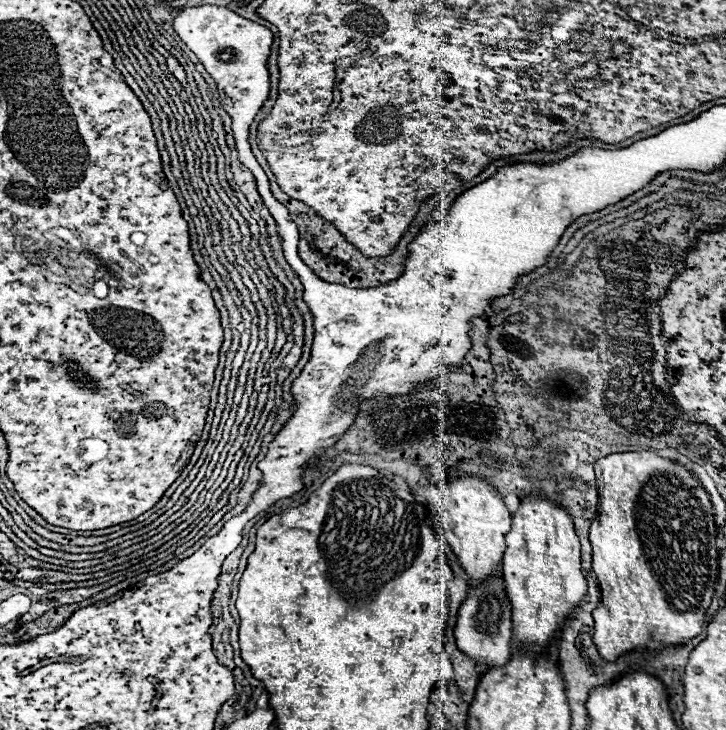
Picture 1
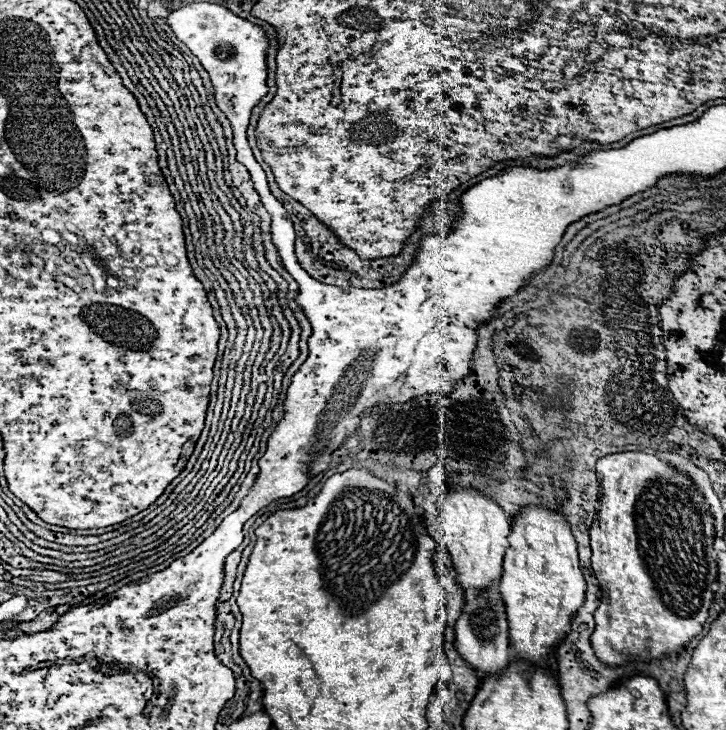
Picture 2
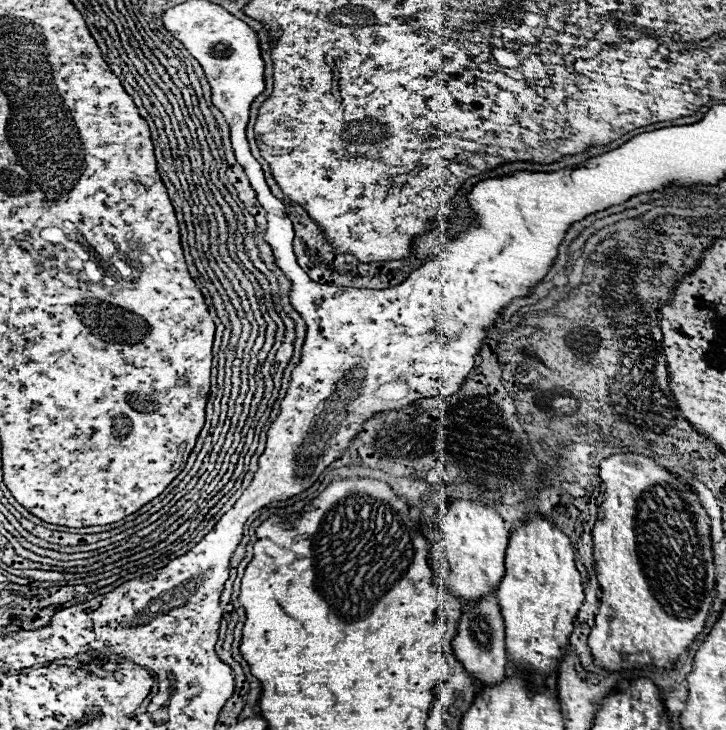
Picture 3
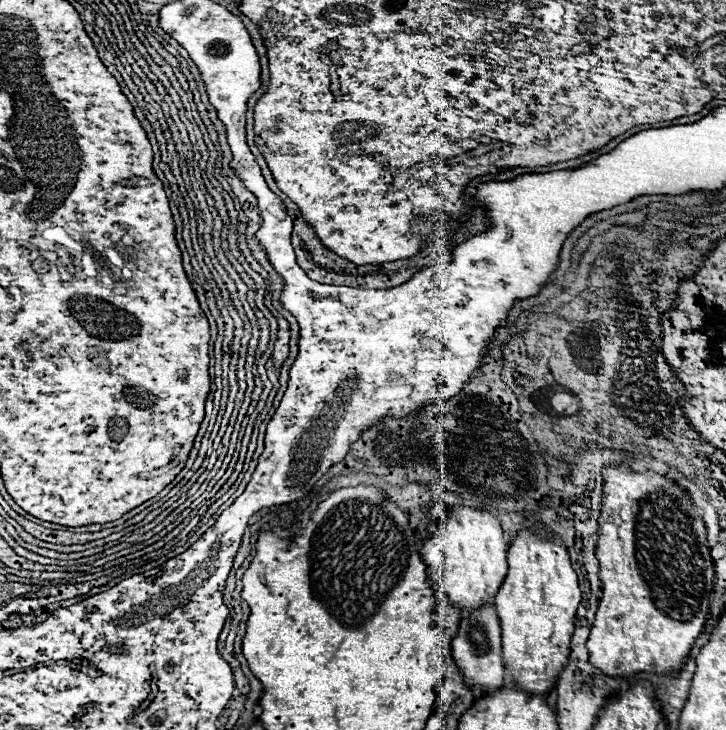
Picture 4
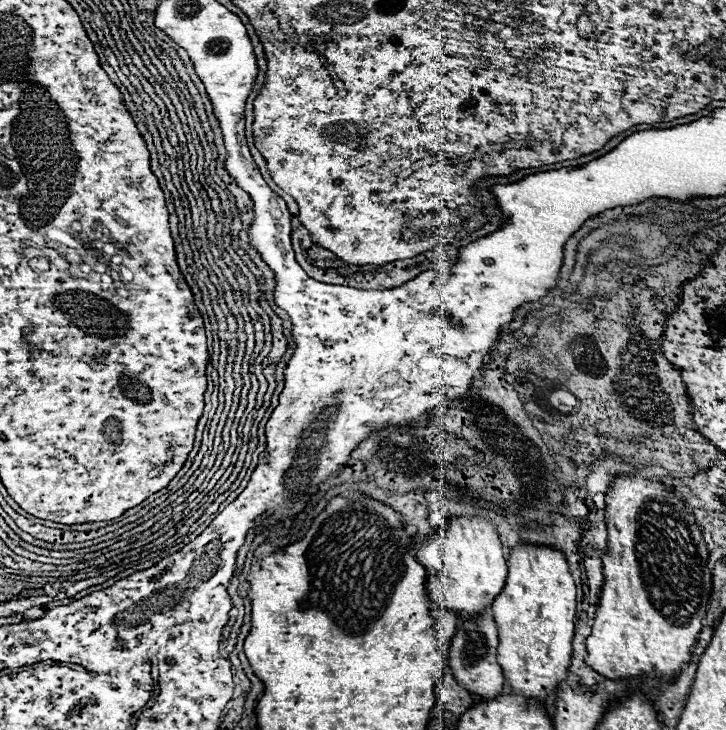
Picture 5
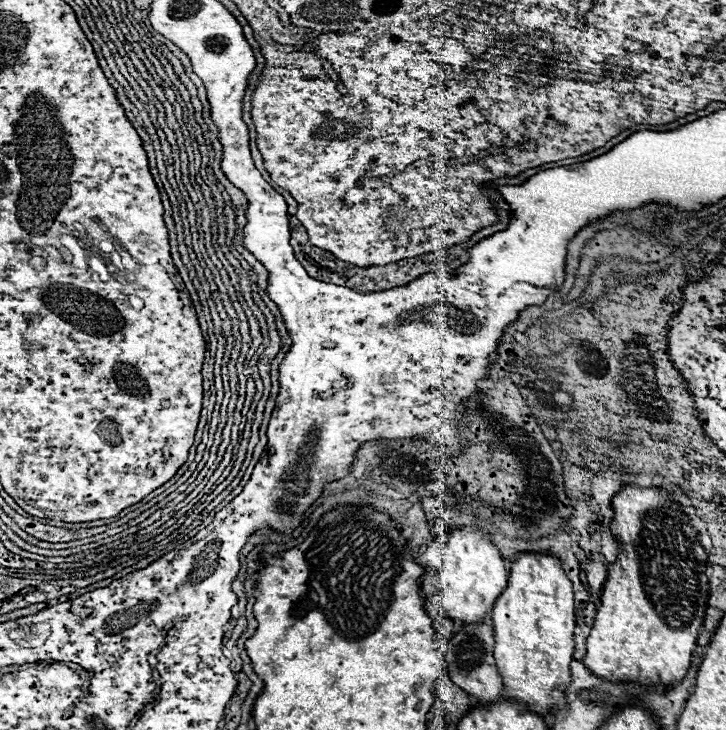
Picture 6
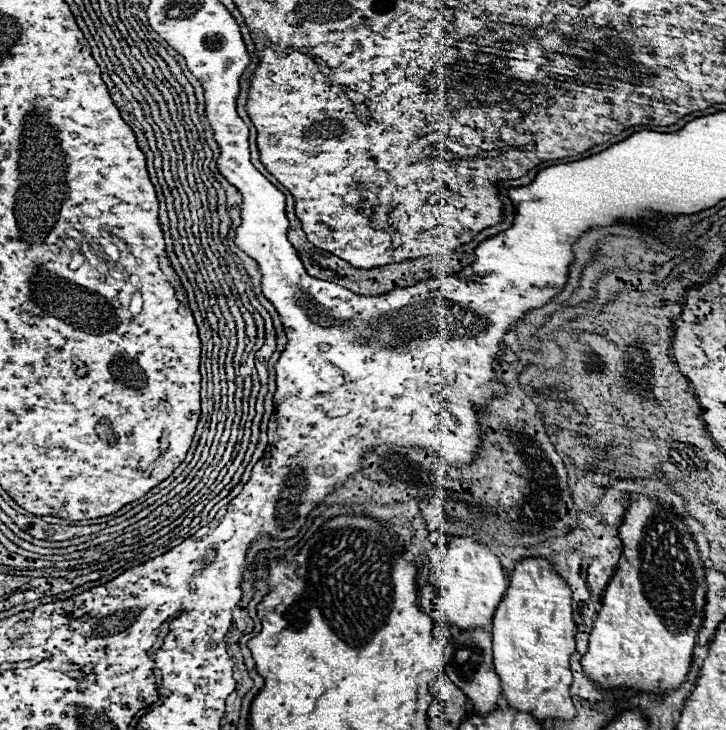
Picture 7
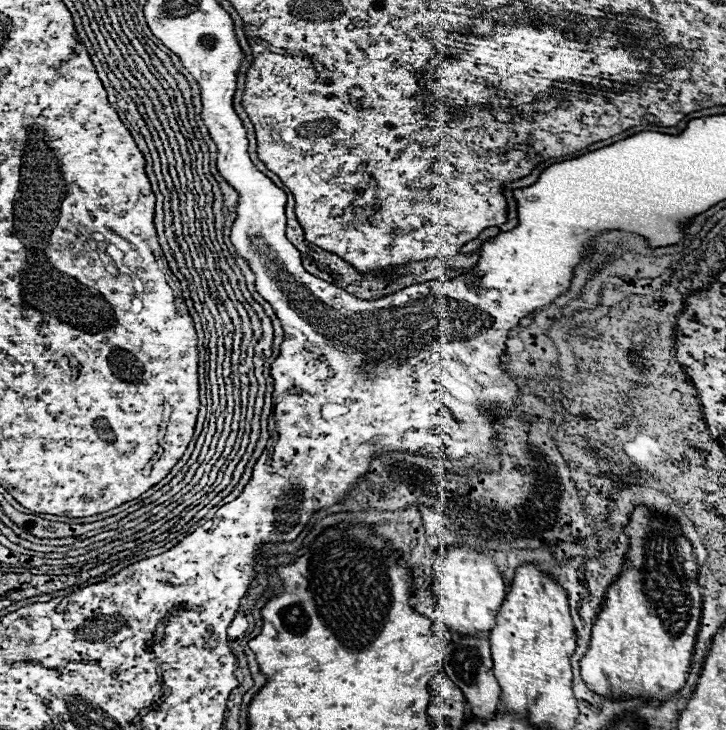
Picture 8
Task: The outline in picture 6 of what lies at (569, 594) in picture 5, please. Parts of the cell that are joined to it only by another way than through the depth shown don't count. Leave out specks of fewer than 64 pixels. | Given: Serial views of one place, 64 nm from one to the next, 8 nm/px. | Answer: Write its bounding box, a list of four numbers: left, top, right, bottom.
[492,552,574,714]

